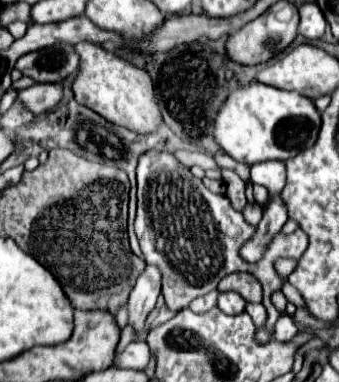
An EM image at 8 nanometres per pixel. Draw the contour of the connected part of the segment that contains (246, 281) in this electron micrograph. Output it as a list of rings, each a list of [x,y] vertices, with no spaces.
[[[234,272],[228,274],[220,284],[218,284],[220,292],[228,292],[234,290],[238,292],[246,302],[260,302],[262,300],[262,286],[258,284],[258,280],[246,272]]]

